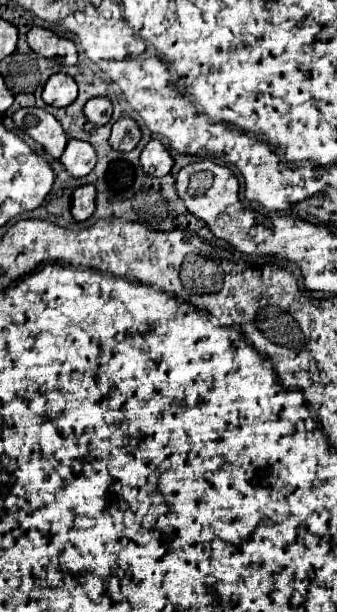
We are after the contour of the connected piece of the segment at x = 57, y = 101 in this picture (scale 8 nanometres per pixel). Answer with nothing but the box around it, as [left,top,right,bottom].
[42,73,78,107]

